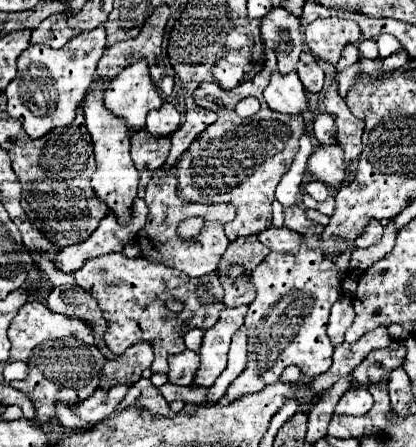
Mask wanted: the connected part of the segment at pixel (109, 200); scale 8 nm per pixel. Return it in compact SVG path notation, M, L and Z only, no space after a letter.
M97 80L95 86L83 100L85 126L91 134L91 142L95 146L95 162L97 162L97 170L91 180L91 188L115 212L119 222L125 224L127 216L129 216L129 208L137 196L139 172L133 166L133 160L129 156L129 130L127 130L127 124L123 124L125 120L121 116L115 116L111 110L107 110L107 106L103 102L105 88L107 88L107 82Z

